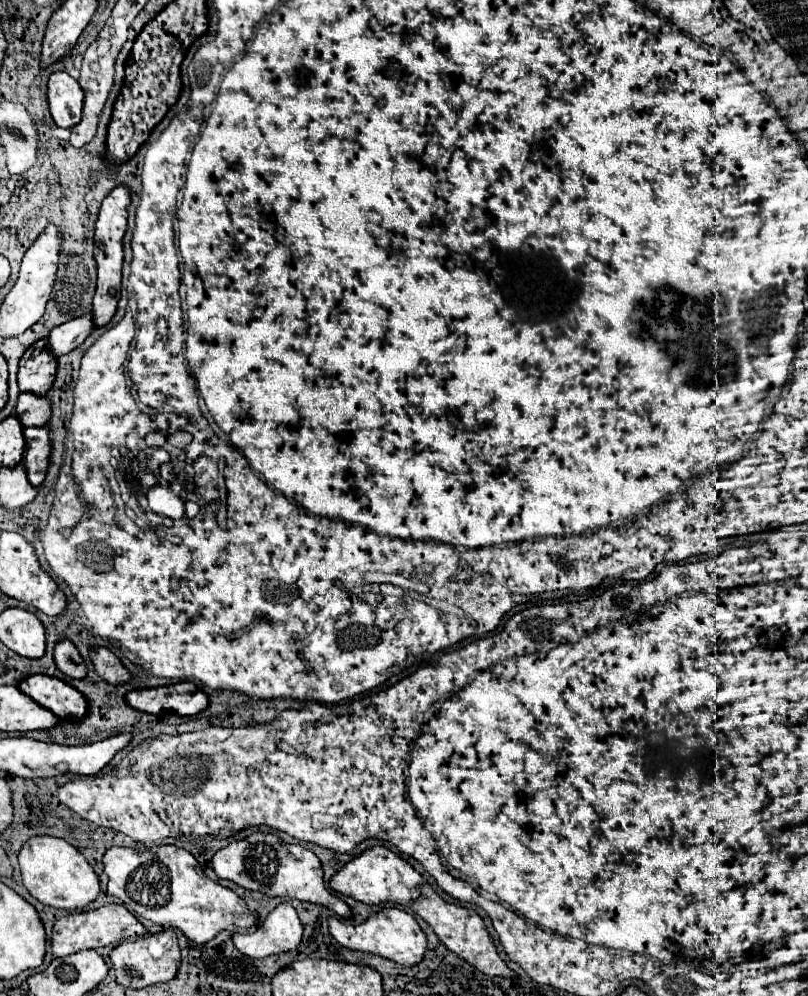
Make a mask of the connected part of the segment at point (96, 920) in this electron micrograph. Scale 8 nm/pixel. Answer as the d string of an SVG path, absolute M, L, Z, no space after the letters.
M103 905L93 911L73 911L57 919L53 927L53 935L51 935L51 949L55 957L67 957L83 949L99 949L99 947L107 947L119 941L139 939L145 933L147 929L123 905Z

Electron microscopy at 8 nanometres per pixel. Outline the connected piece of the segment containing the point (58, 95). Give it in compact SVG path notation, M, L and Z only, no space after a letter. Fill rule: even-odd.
M55 71L49 77L49 111L57 127L71 129L81 119L83 109L83 89L65 71Z

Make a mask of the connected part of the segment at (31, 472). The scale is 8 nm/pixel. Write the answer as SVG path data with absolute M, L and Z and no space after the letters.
M29 427L23 431L25 435L25 455L21 465L25 467L27 479L33 487L39 487L45 479L45 471L49 465L49 453L51 453L51 445L49 445L49 433L47 427Z

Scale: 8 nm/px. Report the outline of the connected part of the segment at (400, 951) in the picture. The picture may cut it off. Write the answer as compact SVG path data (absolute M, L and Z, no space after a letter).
M385 907L385 909L377 911L375 915L369 915L359 925L347 923L343 919L337 919L337 917L329 917L329 931L335 937L335 941L341 943L343 947L349 947L349 949L355 949L355 951L369 951L369 953L381 955L385 959L391 959L399 965L419 963L423 959L425 949L427 949L425 933L421 931L415 917L409 915L407 911L397 909L397 907Z

